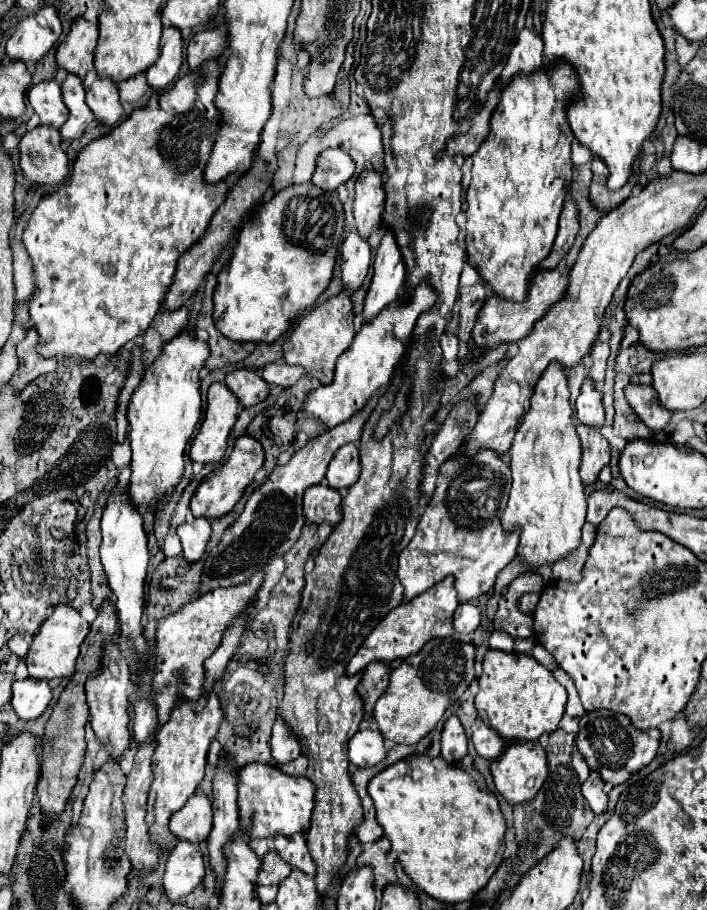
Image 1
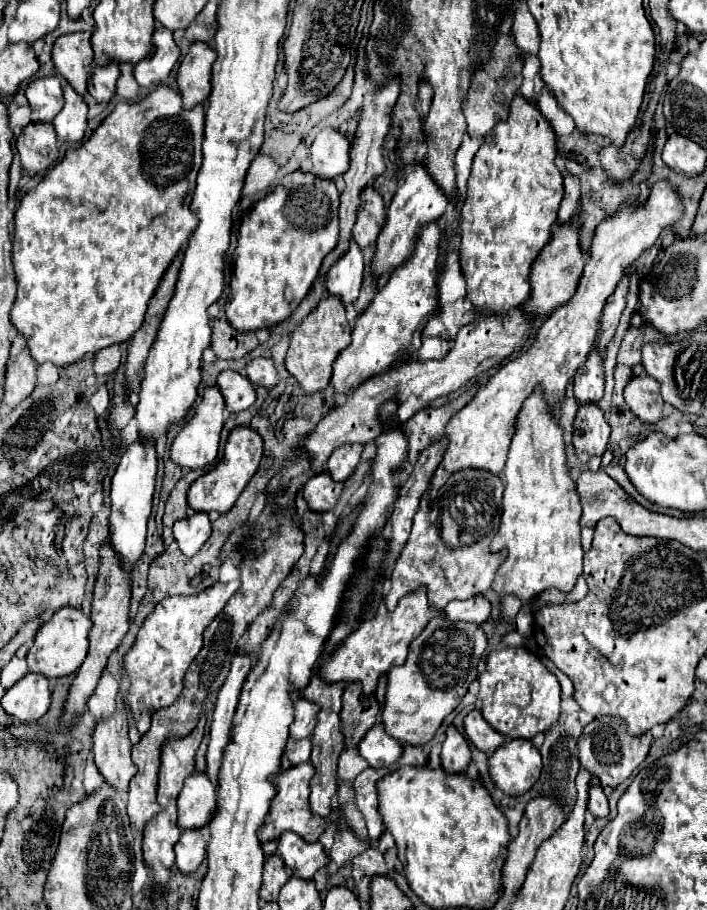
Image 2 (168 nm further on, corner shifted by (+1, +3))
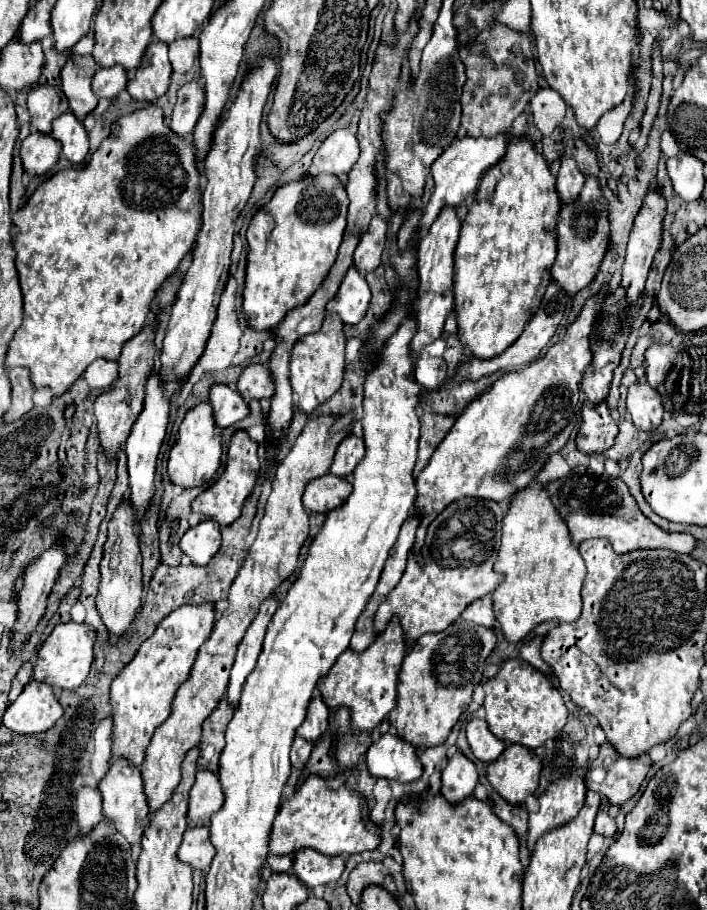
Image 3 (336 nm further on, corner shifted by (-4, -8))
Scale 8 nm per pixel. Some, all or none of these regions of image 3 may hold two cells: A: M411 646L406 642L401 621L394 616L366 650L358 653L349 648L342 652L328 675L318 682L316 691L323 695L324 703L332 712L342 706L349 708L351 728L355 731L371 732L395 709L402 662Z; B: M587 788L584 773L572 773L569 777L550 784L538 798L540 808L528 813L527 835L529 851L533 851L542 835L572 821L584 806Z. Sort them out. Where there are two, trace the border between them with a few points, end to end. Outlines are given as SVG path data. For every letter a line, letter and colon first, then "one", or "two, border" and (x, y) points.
A: one
B: one

